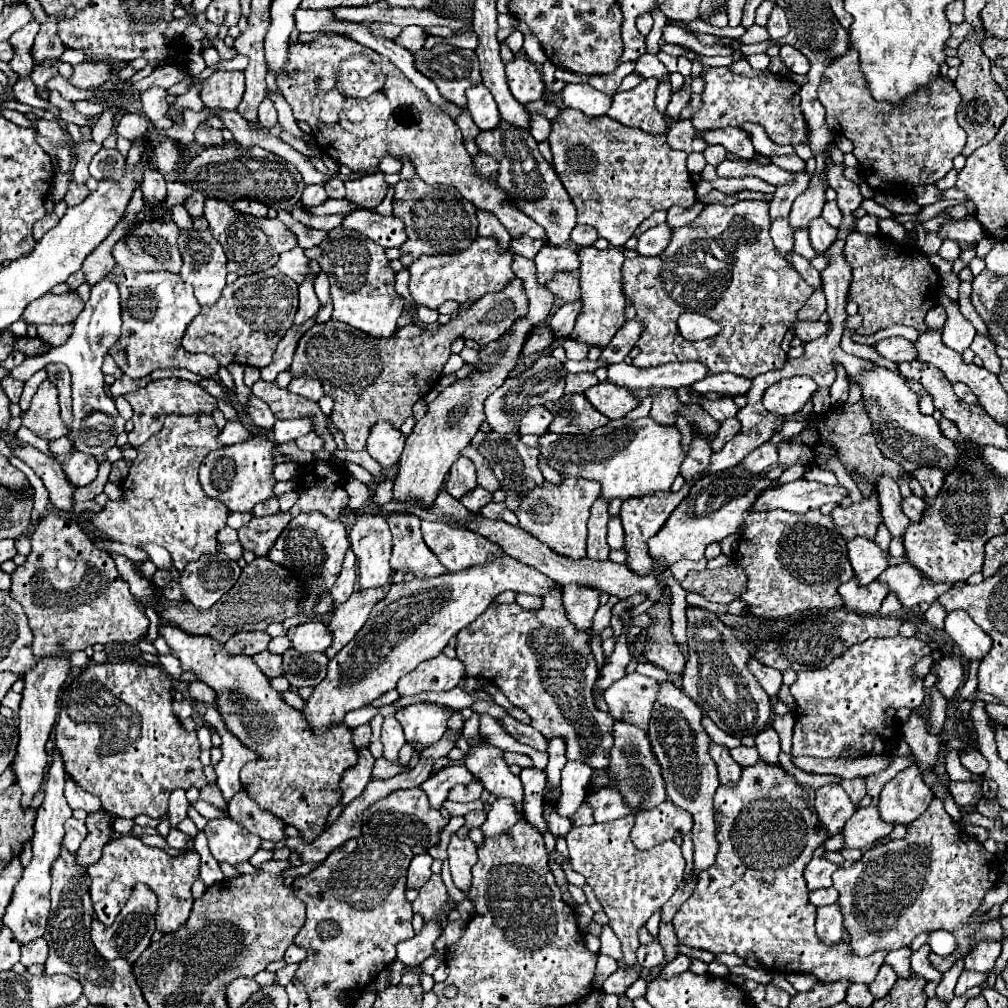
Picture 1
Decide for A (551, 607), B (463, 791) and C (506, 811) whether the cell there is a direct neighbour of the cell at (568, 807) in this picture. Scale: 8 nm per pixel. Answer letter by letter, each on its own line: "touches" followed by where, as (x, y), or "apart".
A: touches (582, 762)
B: apart
C: apart

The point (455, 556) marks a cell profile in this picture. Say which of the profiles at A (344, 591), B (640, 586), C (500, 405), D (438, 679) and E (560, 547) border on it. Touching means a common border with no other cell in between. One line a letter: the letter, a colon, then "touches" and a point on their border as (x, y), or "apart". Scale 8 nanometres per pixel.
A: apart
B: touches (486, 538)
C: apart
D: apart
E: apart

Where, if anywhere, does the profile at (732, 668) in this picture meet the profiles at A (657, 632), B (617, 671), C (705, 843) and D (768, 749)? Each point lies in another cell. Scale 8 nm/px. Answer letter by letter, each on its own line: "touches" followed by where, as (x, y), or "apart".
A: touches (683, 669)
B: apart
C: touches (693, 701)
D: touches (762, 730)

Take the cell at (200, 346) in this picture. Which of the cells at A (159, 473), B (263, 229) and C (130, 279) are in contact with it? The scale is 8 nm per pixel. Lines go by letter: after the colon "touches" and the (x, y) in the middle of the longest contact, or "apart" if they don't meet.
A: apart
B: touches (258, 271)
C: touches (191, 350)

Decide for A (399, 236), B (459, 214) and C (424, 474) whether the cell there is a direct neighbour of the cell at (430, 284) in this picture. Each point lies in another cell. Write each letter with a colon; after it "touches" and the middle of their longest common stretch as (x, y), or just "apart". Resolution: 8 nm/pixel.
A: apart
B: touches (443, 254)
C: touches (511, 264)

